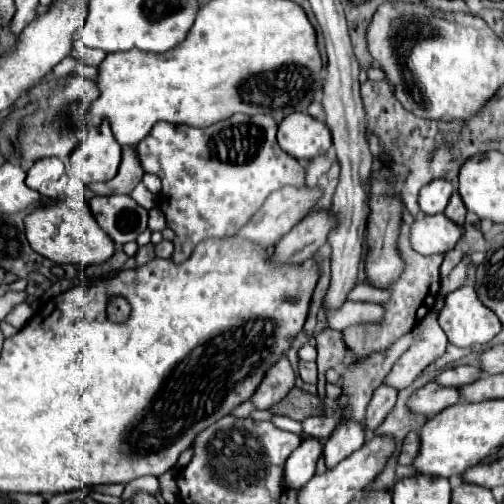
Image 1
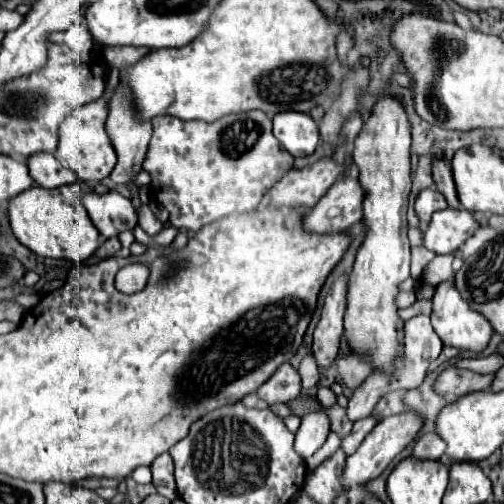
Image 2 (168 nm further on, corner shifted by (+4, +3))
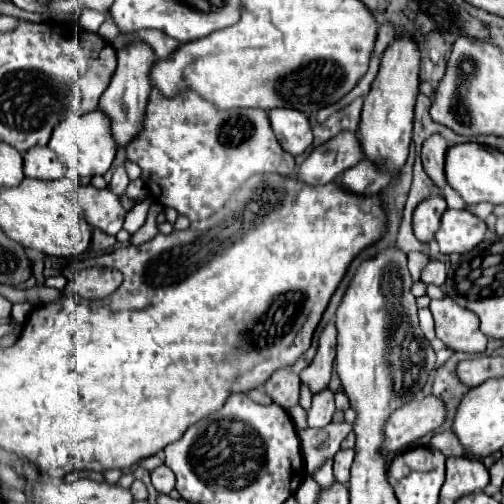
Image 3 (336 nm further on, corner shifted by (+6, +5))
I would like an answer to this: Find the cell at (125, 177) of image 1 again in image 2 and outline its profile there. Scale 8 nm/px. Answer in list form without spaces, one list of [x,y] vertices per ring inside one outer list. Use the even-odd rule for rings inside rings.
[[[118,85],[118,91],[110,101],[110,113],[108,113],[108,121],[106,121],[106,131],[110,133],[112,145],[118,155],[118,163],[116,163],[114,171],[110,173],[110,179],[116,185],[132,183],[132,179],[142,171],[142,161],[144,161],[146,147],[148,147],[148,141],[152,135],[152,125],[148,121],[138,123],[138,119],[134,119],[134,117],[136,117],[136,113],[134,113],[134,107],[130,105],[130,95],[124,91],[122,85]]]

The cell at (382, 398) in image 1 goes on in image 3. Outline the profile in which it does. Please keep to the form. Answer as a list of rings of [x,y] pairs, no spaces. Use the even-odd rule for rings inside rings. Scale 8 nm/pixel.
[[[354,449],[336,453],[336,457],[334,457],[334,477],[336,477],[336,481],[344,481],[344,485],[348,483],[352,459],[354,459]]]

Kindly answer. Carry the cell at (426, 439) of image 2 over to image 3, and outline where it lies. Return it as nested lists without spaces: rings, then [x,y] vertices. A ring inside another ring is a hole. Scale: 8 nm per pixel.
[[[452,431],[436,433],[436,435],[430,439],[430,447],[440,449],[446,457],[452,457],[452,455],[468,455],[468,451],[460,445],[456,433],[452,433]]]

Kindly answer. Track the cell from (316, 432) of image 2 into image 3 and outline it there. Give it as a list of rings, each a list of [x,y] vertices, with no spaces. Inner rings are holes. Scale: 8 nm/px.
[[[326,389],[312,397],[312,407],[308,411],[308,425],[310,427],[324,427],[332,421],[332,415],[336,411],[334,405],[334,391]]]

